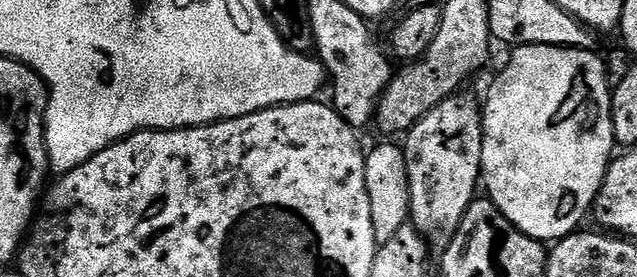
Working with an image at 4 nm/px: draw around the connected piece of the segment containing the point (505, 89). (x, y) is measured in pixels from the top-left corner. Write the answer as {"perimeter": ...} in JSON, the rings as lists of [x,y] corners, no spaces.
{"perimeter":[[[526,45],[515,48],[508,59],[508,64],[500,71],[500,76],[492,83],[488,91],[488,100],[482,103],[482,114],[484,116],[484,140],[482,141],[482,165],[480,174],[482,176],[482,187],[487,198],[492,204],[505,215],[514,226],[522,233],[526,233],[532,239],[541,241],[555,241],[565,239],[573,234],[581,226],[584,218],[589,218],[596,202],[596,194],[602,189],[602,181],[608,172],[608,164],[614,158],[614,150],[617,146],[614,137],[614,125],[612,124],[612,93],[608,82],[606,63],[603,58],[596,56],[595,50],[579,51],[577,47],[551,47],[550,45]]]}

